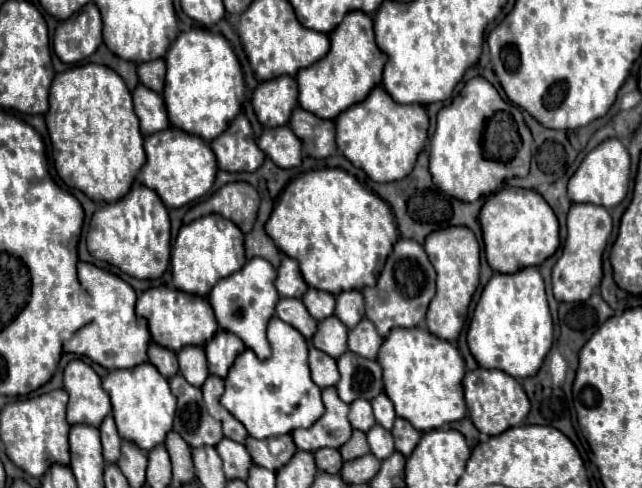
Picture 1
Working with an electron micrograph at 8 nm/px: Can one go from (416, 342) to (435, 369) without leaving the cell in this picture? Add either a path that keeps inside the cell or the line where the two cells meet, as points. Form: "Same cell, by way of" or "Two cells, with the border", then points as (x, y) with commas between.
Same cell, by way of (430, 353)

